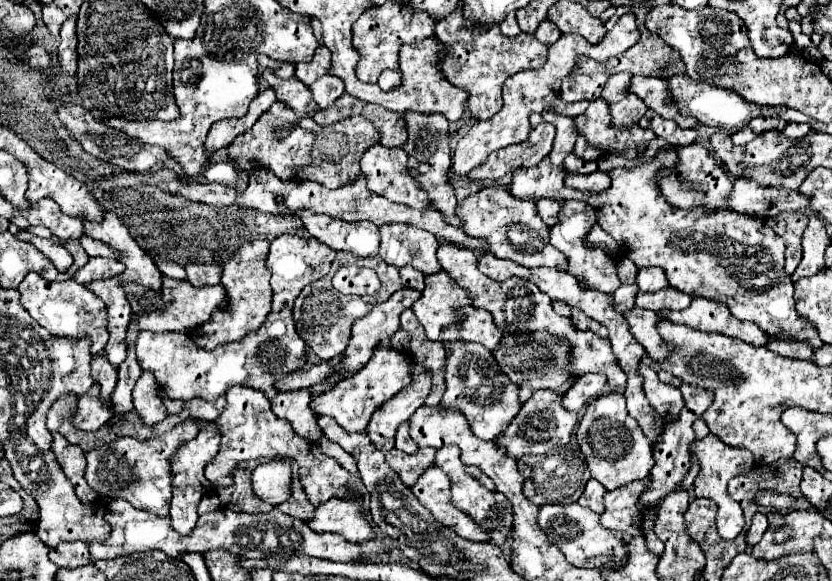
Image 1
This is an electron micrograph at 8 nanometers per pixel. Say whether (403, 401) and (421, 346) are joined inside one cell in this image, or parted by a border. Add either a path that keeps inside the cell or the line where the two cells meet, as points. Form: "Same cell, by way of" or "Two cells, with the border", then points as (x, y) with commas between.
Two cells, with the border (413, 362), (417, 362), (419, 365), (426, 366), (426, 368), (431, 372), (431, 392), (430, 395), (426, 398), (424, 405)

